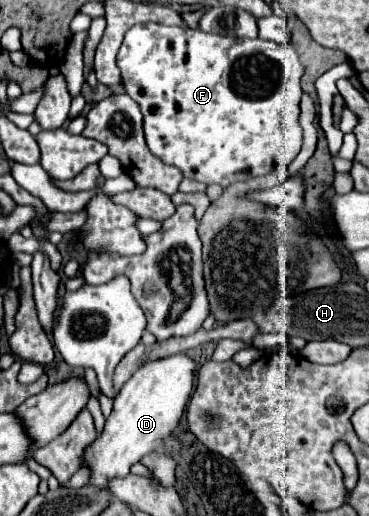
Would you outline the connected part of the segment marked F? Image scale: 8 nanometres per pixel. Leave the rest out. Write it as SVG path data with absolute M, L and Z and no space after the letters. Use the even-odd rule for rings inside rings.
M137 25L127 31L117 55L123 85L139 103L145 119L147 147L167 165L179 167L189 179L229 187L237 181L265 175L277 165L289 167L301 149L299 101L303 65L291 45L283 47L265 39L237 39L211 35L199 29L167 25Z

